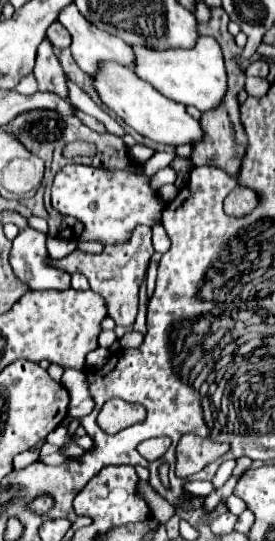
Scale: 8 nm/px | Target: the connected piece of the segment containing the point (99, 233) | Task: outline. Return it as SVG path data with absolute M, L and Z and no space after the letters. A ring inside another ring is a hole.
M157 153L143 165L143 173L103 171L77 163L67 165L55 175L51 187L53 207L59 213L71 215L85 225L83 233L79 235L79 241L99 241L103 245L125 243L137 225L153 227L155 223L159 223L163 205L159 205L157 193L151 189L149 181L159 165L169 165L173 159L175 153Z

